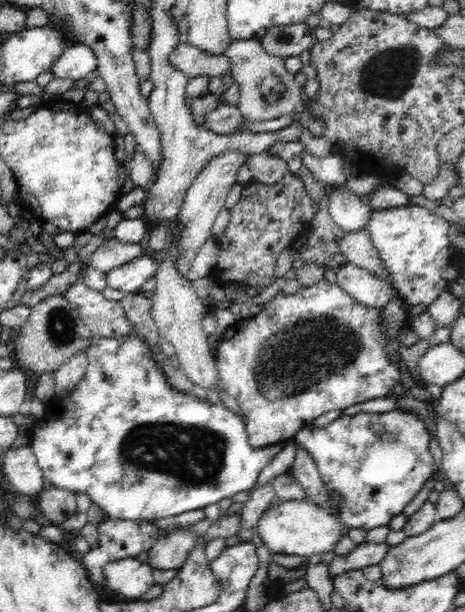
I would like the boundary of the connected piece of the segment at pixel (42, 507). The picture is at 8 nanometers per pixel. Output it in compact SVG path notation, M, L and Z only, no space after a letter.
M51 486L36 500L37 509L51 523L59 524L77 512L76 496L64 488Z

